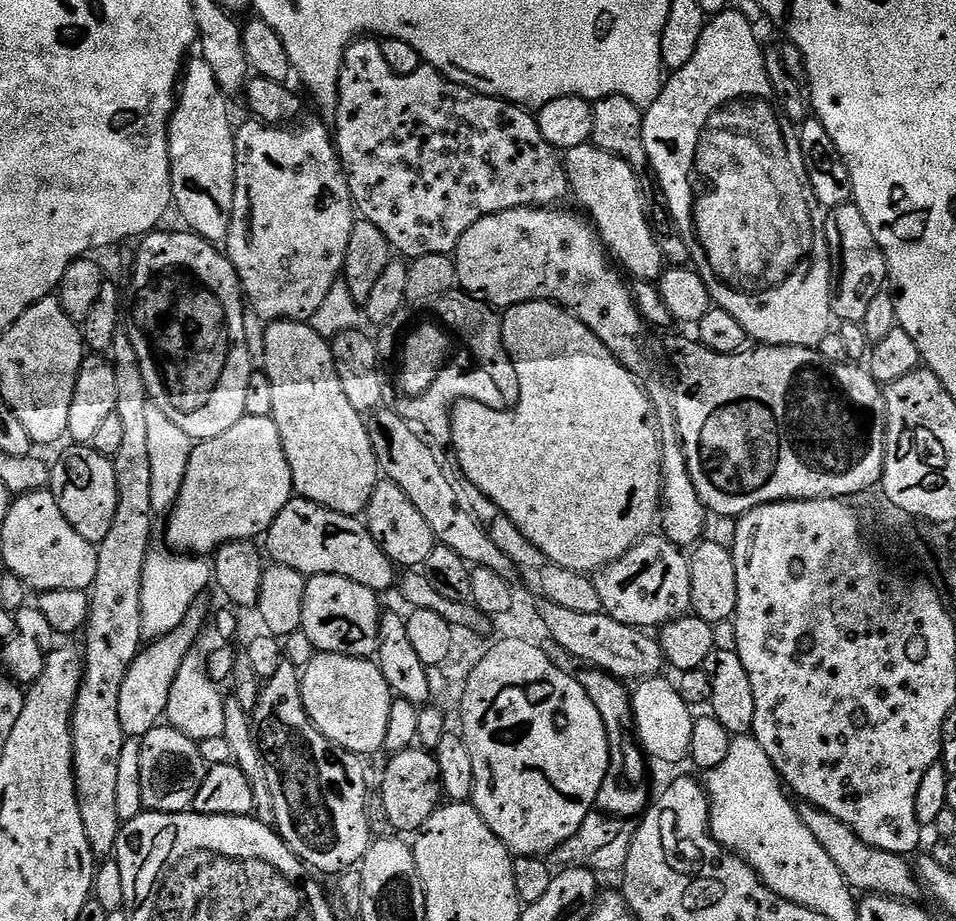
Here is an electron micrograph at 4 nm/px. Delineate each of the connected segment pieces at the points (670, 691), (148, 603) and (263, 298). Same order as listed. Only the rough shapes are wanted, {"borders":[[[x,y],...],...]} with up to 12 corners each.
{"borders":[[[665,678],[631,693],[635,733],[653,760],[689,759],[694,712]],[[149,551],[142,570],[148,638],[173,632],[214,580],[209,561]],[[323,119],[235,129],[226,255],[261,320],[344,271],[348,179]]]}

